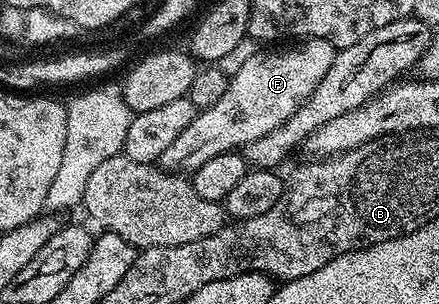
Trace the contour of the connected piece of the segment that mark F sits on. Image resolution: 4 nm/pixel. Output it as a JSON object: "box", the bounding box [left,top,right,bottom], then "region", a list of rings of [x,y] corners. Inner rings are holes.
{"box":[158,37,337,175],"region":[[[316,37],[304,40],[300,45],[303,45],[300,49],[287,49],[284,53],[267,53],[264,57],[256,55],[249,58],[236,74],[229,77],[225,95],[221,95],[213,107],[196,112],[193,123],[189,123],[189,127],[185,127],[185,131],[181,131],[181,135],[177,135],[177,139],[165,147],[158,164],[164,170],[190,175],[197,167],[201,167],[201,163],[213,159],[213,155],[242,150],[249,142],[261,139],[261,135],[273,131],[278,125],[284,125],[295,114],[297,107],[307,100],[317,83],[325,79],[325,71],[329,71],[337,52],[335,46]]]}

